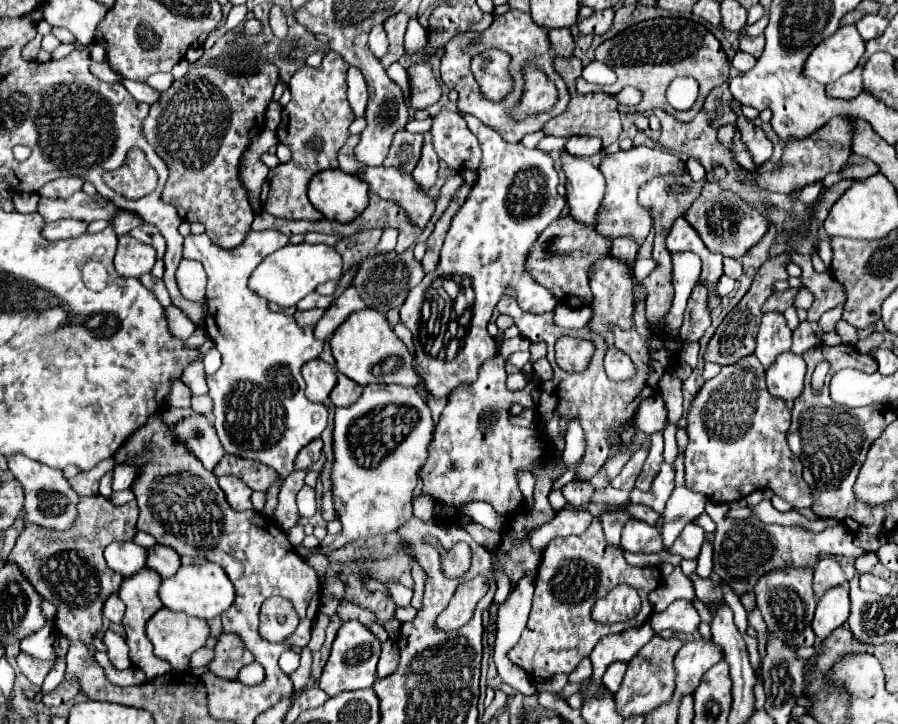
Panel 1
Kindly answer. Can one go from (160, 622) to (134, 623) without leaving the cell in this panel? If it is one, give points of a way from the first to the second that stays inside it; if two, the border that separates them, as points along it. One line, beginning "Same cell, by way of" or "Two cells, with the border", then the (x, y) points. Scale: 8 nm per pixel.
Two cells, with the border (163, 607), (146, 622), (145, 633), (148, 640), (152, 643), (153, 653), (158, 658), (169, 662), (172, 665), (173, 671)

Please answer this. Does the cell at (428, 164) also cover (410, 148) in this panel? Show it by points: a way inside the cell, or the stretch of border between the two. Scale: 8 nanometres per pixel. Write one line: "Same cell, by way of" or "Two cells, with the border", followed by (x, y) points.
Two cells, with the border (412, 173), (421, 156), (421, 149), (423, 146), (423, 134)

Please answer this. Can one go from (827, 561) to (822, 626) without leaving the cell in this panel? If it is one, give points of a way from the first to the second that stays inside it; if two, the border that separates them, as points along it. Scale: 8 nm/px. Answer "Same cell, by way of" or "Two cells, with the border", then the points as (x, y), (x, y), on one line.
Two cells, with the border (819, 597), (822, 597), (826, 590), (829, 590), (834, 586), (846, 586)

